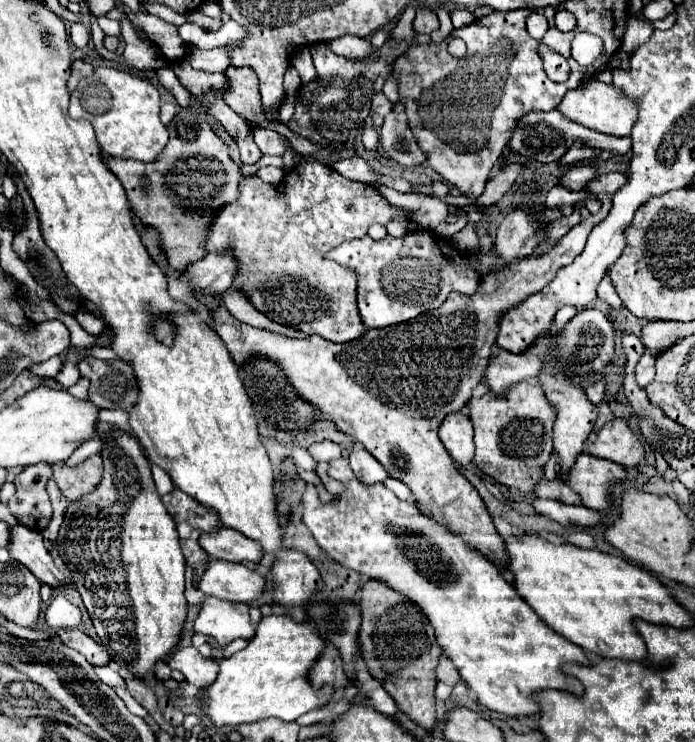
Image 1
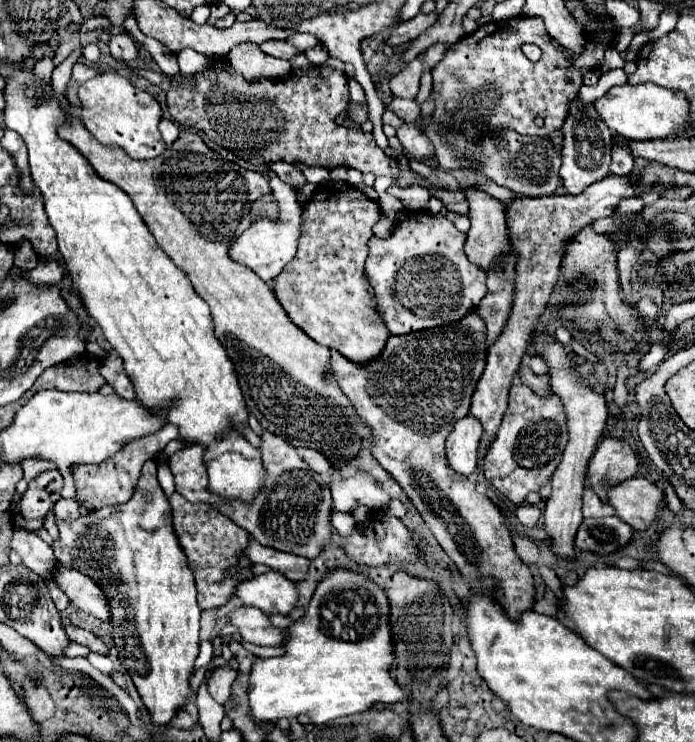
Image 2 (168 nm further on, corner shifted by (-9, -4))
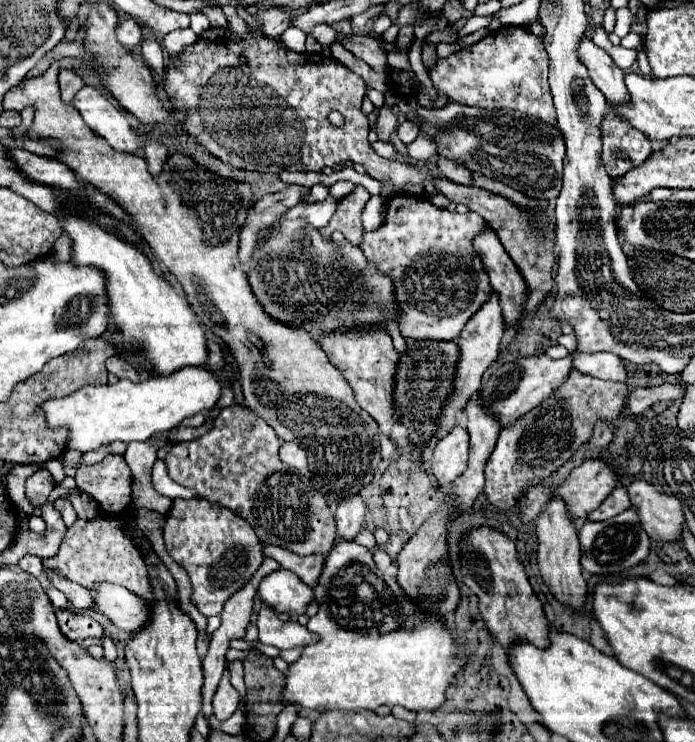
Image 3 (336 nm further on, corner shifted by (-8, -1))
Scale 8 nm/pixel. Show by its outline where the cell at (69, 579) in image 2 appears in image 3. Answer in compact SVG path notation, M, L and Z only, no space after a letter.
M98 582L92 590L92 598L94 610L102 612L126 632L136 632L148 620L148 606L144 600L122 586Z

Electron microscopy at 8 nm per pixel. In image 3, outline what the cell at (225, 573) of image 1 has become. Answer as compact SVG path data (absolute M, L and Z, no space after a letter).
M276 570L268 574L260 586L258 596L276 612L286 614L304 614L306 606L312 602L314 594L308 584L304 584L296 574L290 570Z

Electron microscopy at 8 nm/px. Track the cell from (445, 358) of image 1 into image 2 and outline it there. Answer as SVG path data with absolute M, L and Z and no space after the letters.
M471 311L465 319L461 319L455 325L445 325L441 329L429 329L429 331L417 331L409 335L393 335L389 337L385 351L367 365L355 365L347 361L337 351L331 351L331 369L335 373L335 379L343 393L349 397L353 407L357 409L359 417L375 431L375 437L371 441L371 451L379 465L403 487L403 491L409 495L413 507L419 511L443 551L451 557L457 571L465 577L471 589L475 589L477 579L481 577L493 577L497 579L495 589L491 591L491 597L497 599L497 603L503 607L509 619L517 621L521 613L533 609L533 575L531 569L517 557L511 541L511 533L505 525L505 519L501 511L485 497L475 491L475 481L455 473L445 457L445 439L451 433L453 425L467 417L471 407L471 395L475 391L475 385L485 369L487 361L487 345L485 345L485 323L477 315L477 311Z

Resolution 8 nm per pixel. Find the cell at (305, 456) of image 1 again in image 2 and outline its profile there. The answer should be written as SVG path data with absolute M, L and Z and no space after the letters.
M333 471L331 493L333 509L343 513L353 513L359 505L379 509L389 503L389 495L379 487L379 483L369 473L357 473L355 477L343 479L339 471Z

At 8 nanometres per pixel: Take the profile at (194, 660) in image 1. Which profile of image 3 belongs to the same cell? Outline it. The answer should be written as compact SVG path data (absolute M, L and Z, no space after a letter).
M224 670L224 676L222 676L220 684L218 684L218 690L216 690L214 702L212 702L212 706L214 706L214 716L216 716L220 722L226 720L228 716L232 716L232 714L236 712L238 702L240 702L240 696L238 696L238 692L232 688L232 684L230 684L230 672Z

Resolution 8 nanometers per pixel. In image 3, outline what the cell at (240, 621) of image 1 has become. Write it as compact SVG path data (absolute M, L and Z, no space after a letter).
M262 606L258 612L258 640L262 644L272 644L276 648L296 648L296 646L306 646L316 642L316 634L308 632L306 626L298 622L282 622L276 612L268 606Z

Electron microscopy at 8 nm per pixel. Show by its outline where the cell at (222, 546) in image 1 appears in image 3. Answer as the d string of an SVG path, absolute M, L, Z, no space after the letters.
M264 546L264 556L274 558L282 568L294 572L300 580L304 580L308 586L314 586L316 578L320 576L320 566L324 564L322 554L310 554L310 556L298 556L290 550L284 550L280 546Z

